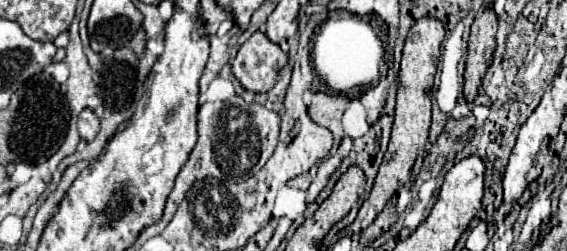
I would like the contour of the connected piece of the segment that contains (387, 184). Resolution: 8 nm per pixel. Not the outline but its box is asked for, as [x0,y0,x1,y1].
[358,18,444,232]

